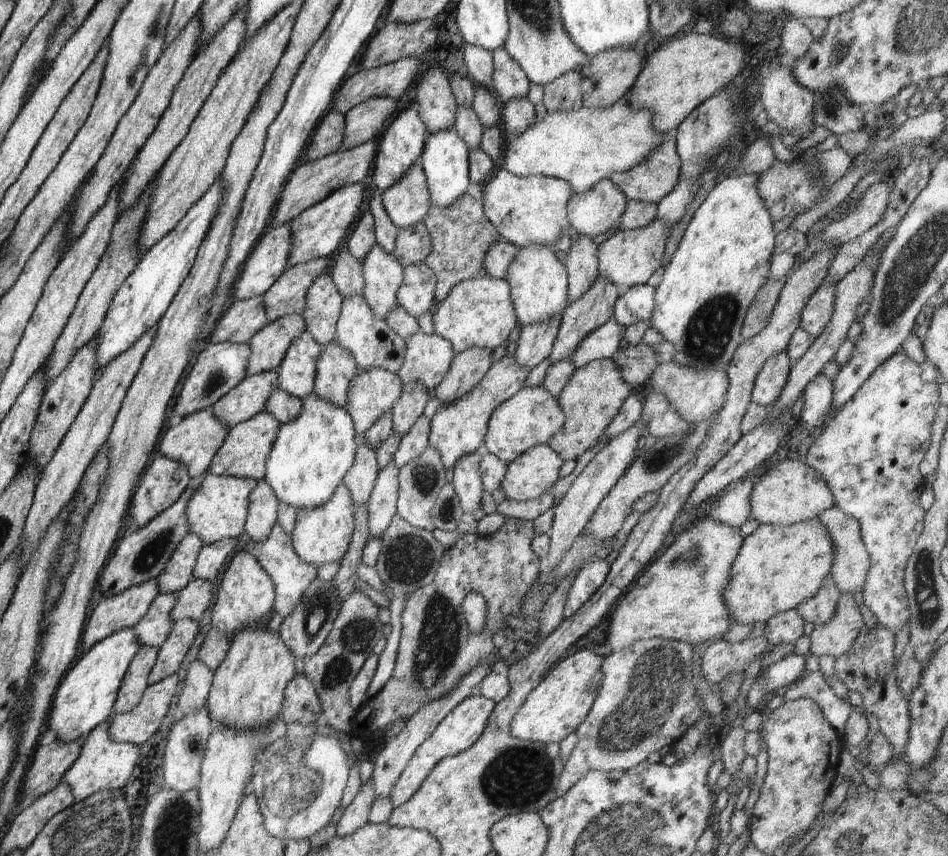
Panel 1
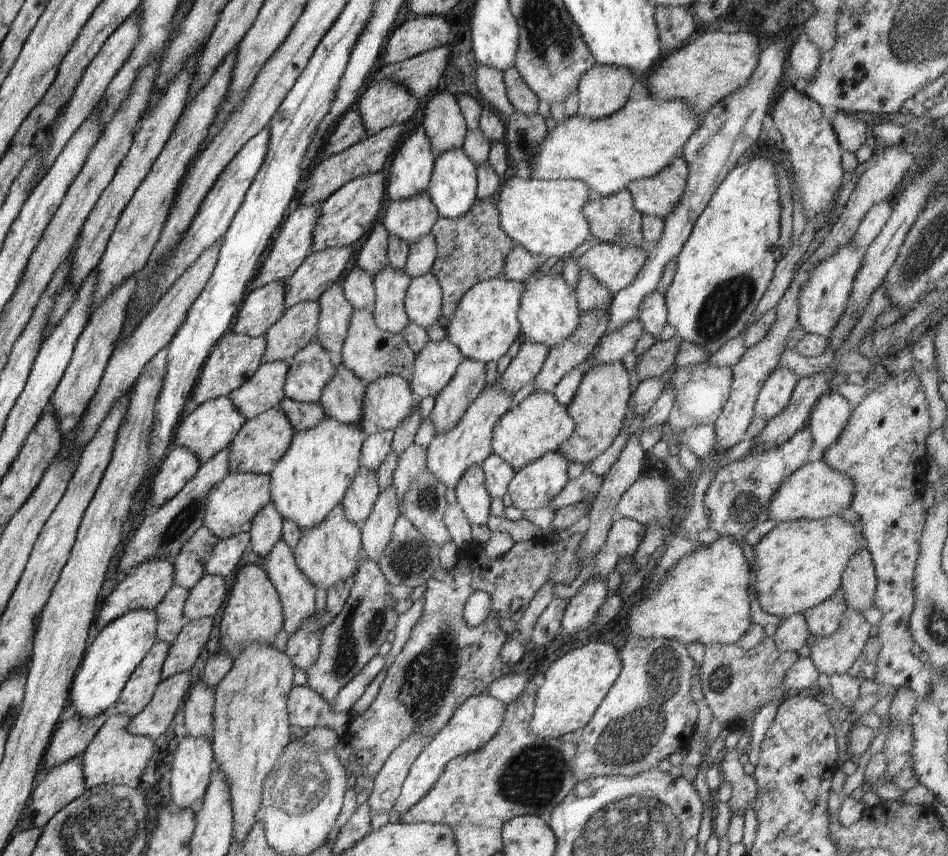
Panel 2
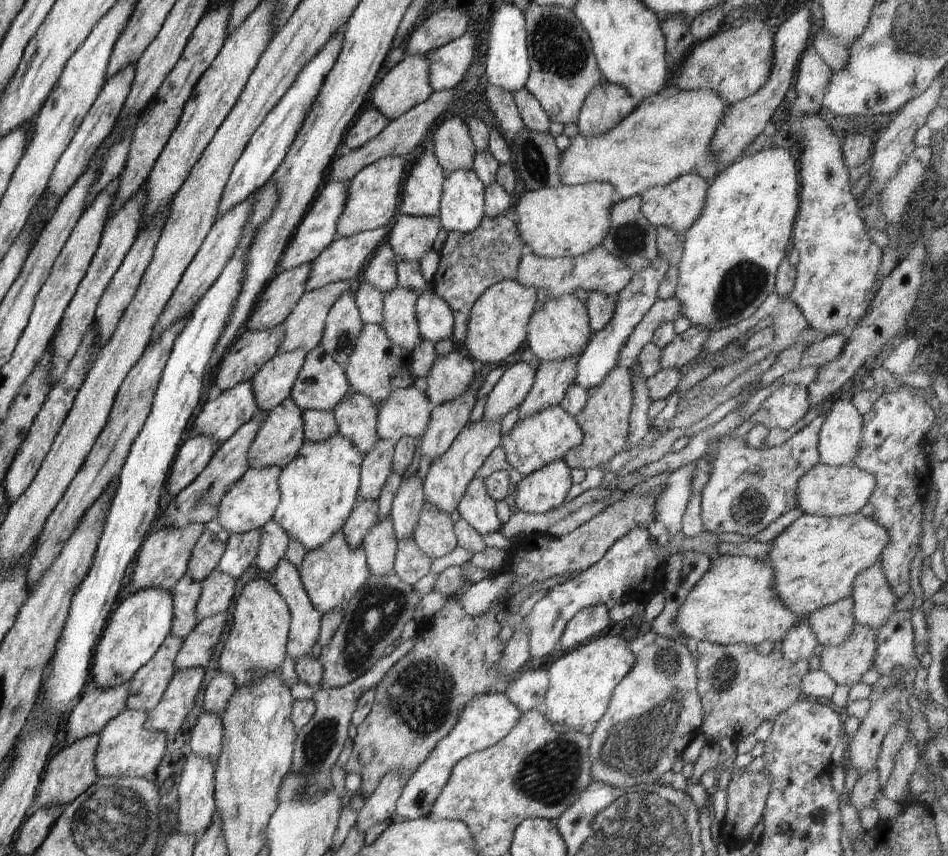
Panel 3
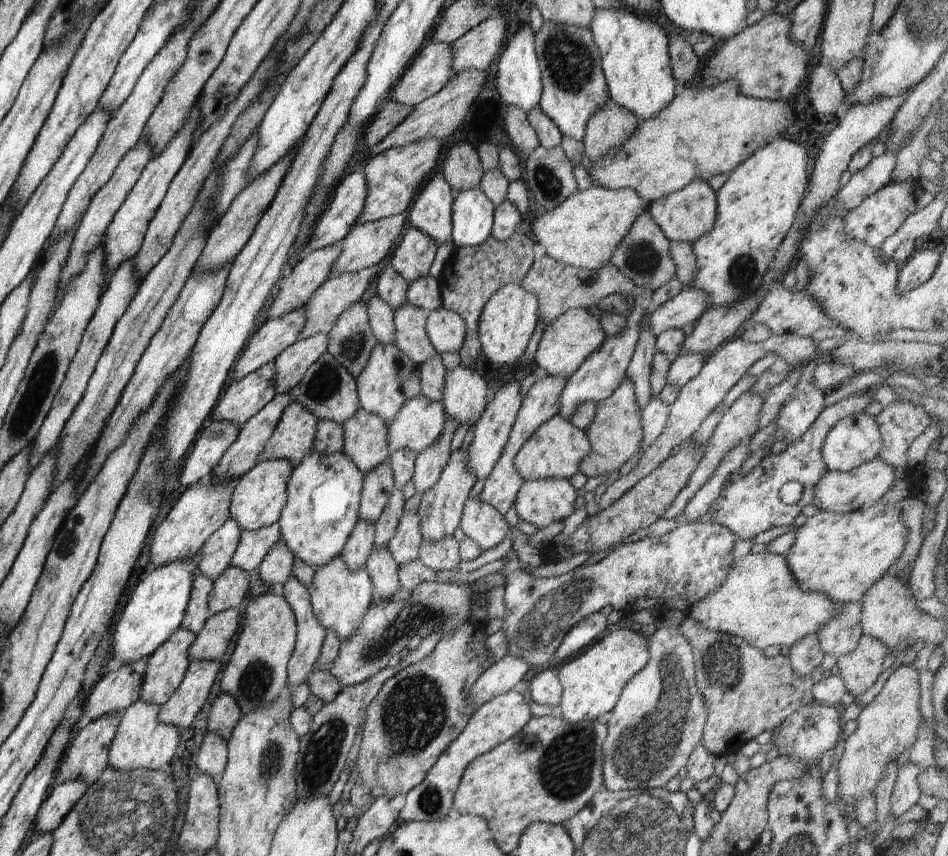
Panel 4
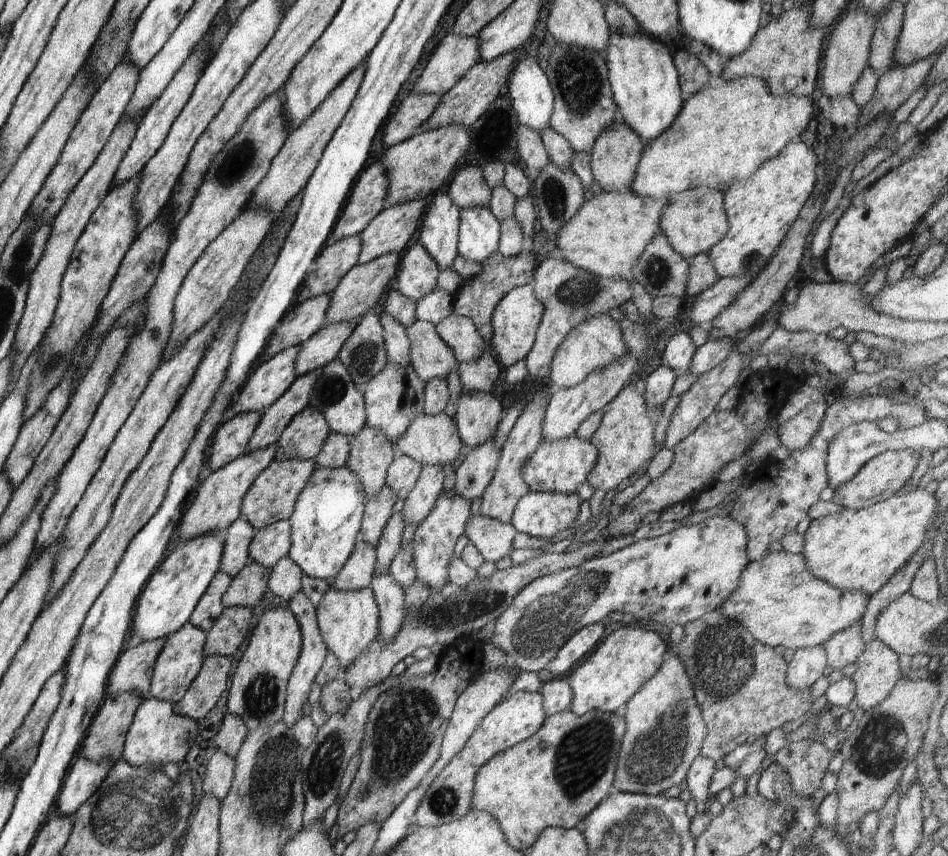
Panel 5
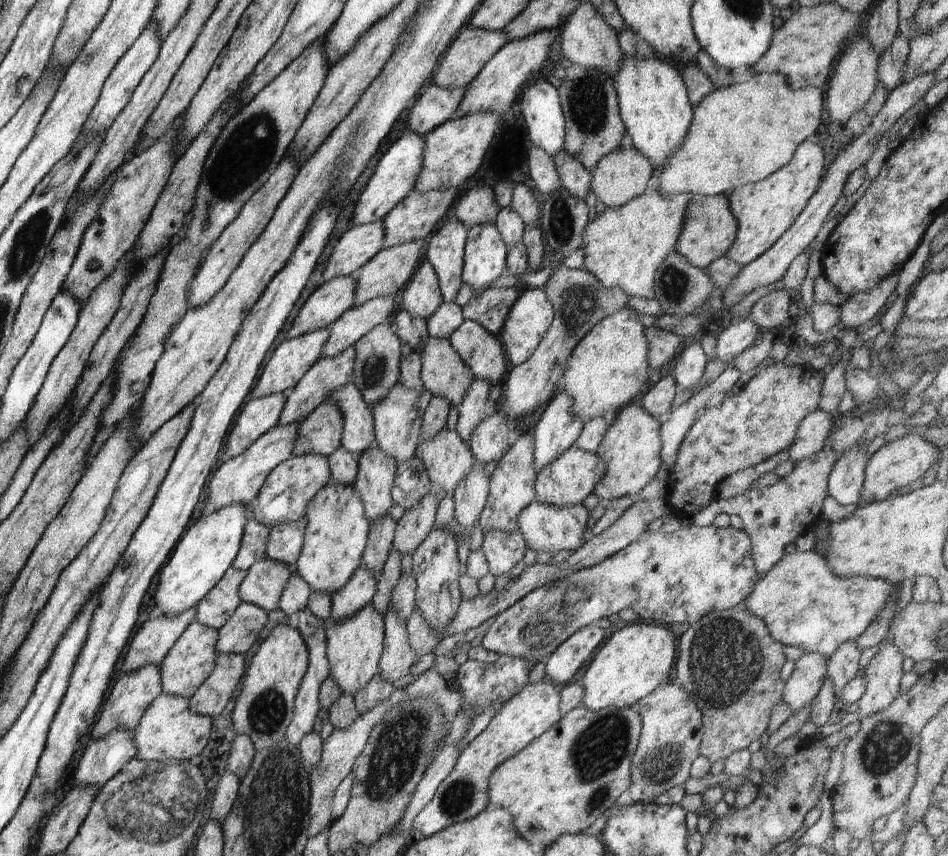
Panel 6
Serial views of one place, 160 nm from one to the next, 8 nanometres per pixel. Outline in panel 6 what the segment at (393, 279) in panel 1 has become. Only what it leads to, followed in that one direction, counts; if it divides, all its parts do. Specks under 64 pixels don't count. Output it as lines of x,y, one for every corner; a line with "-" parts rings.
428,337
421,351
421,381
433,396
459,406
473,374
448,339

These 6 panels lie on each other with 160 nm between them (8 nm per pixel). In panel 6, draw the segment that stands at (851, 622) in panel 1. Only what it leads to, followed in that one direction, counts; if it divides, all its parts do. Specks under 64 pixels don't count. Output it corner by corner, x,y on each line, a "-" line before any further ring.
892,643
881,646
861,671
865,692
858,700
860,719
886,710
901,690
902,662
905,656

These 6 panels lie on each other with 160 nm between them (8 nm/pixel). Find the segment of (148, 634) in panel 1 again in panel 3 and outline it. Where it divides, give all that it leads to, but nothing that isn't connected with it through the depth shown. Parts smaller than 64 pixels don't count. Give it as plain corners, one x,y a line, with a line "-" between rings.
184,575
171,590
173,596
173,617
171,634
174,637
185,639
198,624
195,606
201,593
199,582

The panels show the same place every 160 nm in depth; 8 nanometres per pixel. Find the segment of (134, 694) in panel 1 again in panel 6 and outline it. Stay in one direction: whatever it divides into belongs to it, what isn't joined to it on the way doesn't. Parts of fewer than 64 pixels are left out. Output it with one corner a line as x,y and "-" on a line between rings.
192,623
186,628
159,664
162,694
191,698
202,681
214,670
218,656
215,649
217,638
218,631
202,623

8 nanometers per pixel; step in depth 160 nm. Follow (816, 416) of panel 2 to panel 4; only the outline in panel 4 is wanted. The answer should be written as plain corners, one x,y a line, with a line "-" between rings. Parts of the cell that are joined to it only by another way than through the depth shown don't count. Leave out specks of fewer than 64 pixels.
862,412
844,417
835,424
834,428
826,435
822,456
828,470
844,472
876,459
881,448
881,434
874,417

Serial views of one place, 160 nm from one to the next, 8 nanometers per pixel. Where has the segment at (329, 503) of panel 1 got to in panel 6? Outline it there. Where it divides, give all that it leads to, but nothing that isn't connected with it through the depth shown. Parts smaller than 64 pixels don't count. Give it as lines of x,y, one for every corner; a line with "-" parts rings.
370,602
344,620
337,621
331,616
325,622
330,676
342,692
354,696
357,690
363,689
363,686
379,672
379,660
385,637
383,616
376,612

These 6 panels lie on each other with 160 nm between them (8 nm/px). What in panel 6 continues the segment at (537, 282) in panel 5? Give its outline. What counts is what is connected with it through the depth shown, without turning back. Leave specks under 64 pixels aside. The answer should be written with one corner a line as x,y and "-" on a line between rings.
566,265
556,268
542,288
552,303
554,318
530,358
525,363
508,369
502,383
504,406
498,408
498,412
508,420
520,419
552,399
552,391
561,386
567,360
578,341
603,318
626,307
630,298
621,288
604,286
587,270
571,269

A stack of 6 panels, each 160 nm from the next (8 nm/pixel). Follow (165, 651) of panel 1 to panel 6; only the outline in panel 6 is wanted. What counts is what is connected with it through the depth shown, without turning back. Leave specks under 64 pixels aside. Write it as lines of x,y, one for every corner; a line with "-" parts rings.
240,603
234,614
219,628
215,649
222,653
245,655
256,642
258,633
266,623
263,608
252,603

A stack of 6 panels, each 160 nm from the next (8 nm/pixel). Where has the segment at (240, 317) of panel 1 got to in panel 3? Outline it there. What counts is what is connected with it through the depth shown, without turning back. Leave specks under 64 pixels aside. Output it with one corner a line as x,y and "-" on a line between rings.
311,263
301,264
274,277
255,300
245,328
265,331
282,324
305,293

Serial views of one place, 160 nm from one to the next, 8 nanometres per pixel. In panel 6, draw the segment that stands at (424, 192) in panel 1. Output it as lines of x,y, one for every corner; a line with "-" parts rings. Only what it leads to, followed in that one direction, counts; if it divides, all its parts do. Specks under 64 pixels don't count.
425,258
410,277
400,307
406,309
412,316
428,320
442,301
443,296
436,271

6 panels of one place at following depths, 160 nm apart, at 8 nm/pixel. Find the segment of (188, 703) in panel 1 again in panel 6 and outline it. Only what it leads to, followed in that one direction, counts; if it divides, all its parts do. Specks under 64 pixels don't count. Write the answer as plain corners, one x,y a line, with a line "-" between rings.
230,771
224,772
219,778
212,796
211,817
220,826
238,796
239,778

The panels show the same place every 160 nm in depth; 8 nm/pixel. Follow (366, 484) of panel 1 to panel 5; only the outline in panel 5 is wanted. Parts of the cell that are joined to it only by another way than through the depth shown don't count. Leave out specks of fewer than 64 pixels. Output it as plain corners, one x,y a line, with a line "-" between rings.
362,539
355,542
353,553
342,570
330,581
330,586
341,591
353,591
370,587
375,574
375,547

